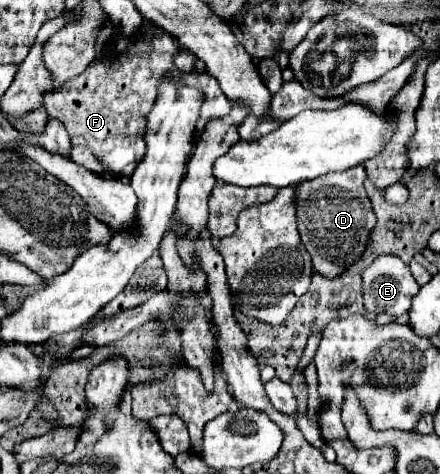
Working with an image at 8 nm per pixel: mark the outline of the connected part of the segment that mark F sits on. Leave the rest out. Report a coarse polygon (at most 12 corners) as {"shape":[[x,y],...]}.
{"shape":[[144,24],[44,95],[110,176],[146,154],[146,116],[178,42]]}

